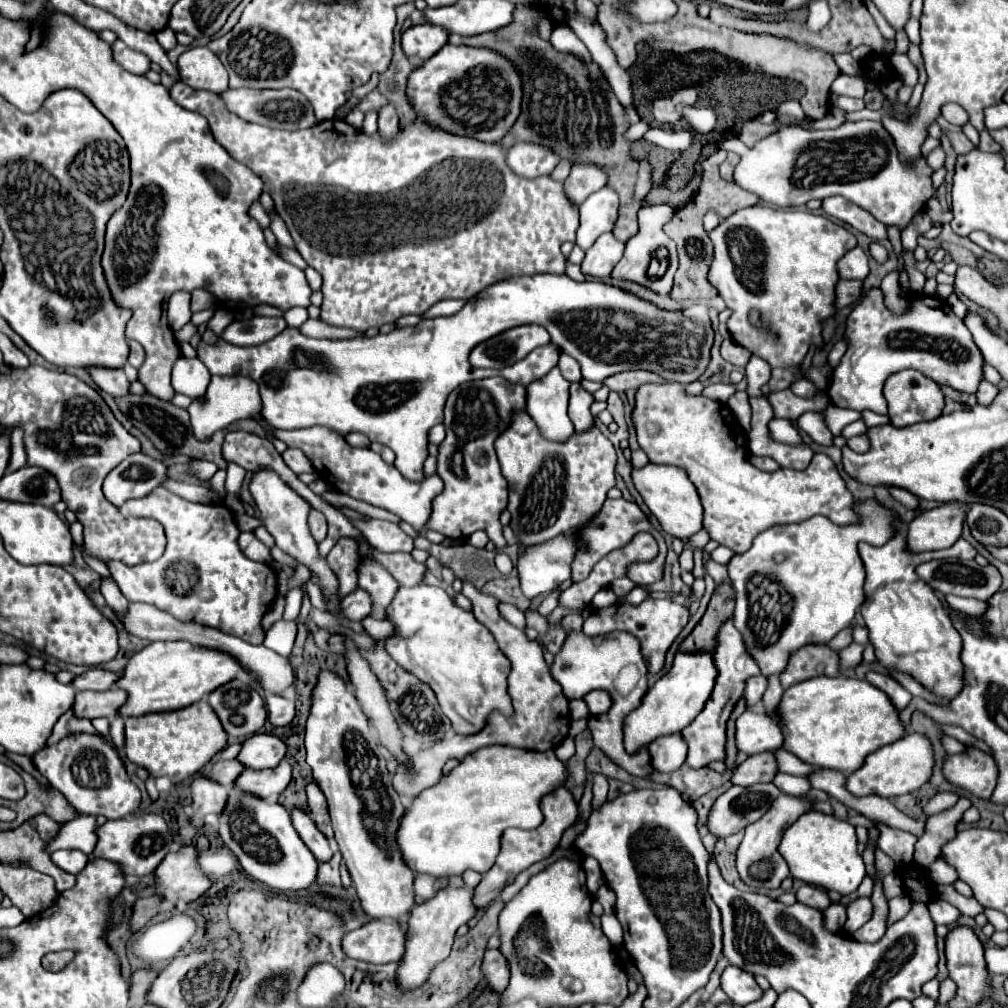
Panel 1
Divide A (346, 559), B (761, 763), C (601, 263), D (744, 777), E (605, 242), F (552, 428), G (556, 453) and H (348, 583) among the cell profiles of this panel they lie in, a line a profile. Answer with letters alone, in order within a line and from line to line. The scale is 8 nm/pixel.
A H
B D
C E
F
G

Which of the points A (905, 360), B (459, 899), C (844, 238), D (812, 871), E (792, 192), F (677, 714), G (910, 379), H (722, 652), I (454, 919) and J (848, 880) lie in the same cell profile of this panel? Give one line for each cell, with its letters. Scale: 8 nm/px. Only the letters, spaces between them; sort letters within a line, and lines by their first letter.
A
B I
C
D J
E
F
G
H

